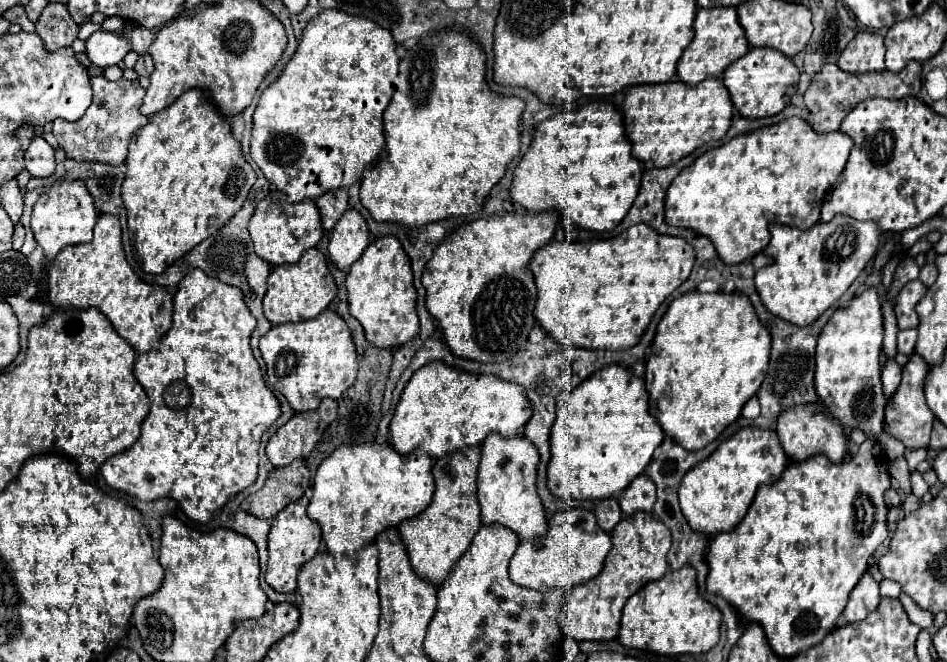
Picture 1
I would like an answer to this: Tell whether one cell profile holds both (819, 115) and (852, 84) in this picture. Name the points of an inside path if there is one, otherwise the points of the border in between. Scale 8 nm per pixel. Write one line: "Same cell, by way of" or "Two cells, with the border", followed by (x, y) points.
Same cell, by way of (832, 95)

